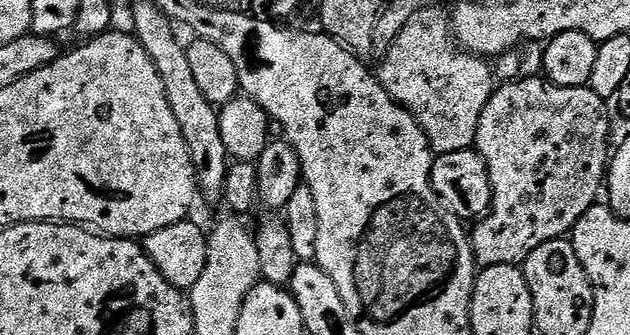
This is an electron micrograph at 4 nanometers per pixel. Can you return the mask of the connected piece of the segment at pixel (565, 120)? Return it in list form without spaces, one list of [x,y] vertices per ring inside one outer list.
[[[546,77],[522,78],[519,82],[504,82],[492,94],[489,104],[485,104],[485,112],[481,112],[481,120],[477,124],[477,136],[475,137],[474,149],[485,160],[489,180],[491,181],[491,208],[474,223],[470,231],[471,250],[475,253],[476,263],[480,267],[484,266],[519,266],[527,261],[527,258],[534,250],[541,248],[549,240],[570,235],[571,229],[589,212],[591,206],[596,205],[598,196],[605,186],[607,176],[607,163],[609,161],[609,147],[611,142],[611,122],[607,119],[607,114],[603,111],[605,100],[597,96],[597,92],[591,90],[590,85],[585,86],[555,86],[547,81]]]

